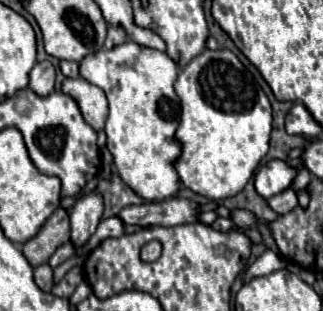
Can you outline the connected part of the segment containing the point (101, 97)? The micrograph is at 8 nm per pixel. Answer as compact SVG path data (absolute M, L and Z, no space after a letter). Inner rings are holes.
M76 77L76 79L64 79L62 93L70 95L78 103L78 107L84 115L84 121L92 129L96 129L96 131L104 129L104 121L108 117L108 103L106 103L106 95L100 87L88 83L82 77Z

